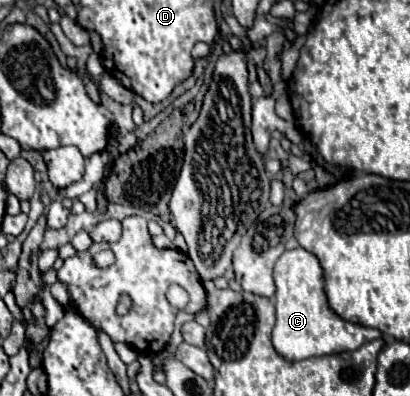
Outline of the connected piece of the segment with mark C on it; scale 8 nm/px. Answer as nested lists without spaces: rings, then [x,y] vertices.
[[[300,246],[286,250],[274,266],[274,282],[276,326],[272,330],[272,344],[286,360],[304,360],[312,356],[356,350],[362,344],[380,338],[380,332],[376,328],[352,324],[332,312],[324,292],[324,270],[320,266],[320,260],[312,252],[306,252]]]

